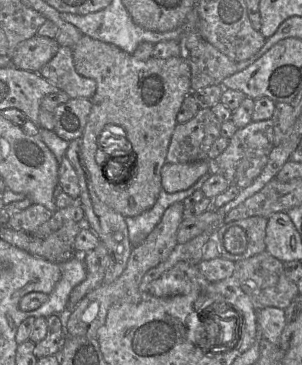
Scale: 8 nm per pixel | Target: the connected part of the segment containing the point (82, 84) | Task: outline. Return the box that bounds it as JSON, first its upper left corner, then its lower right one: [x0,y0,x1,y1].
[38,46,96,99]

